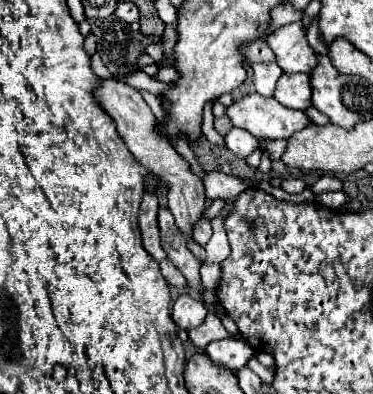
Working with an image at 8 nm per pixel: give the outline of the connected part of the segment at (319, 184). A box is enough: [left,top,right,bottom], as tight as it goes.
[311,176,343,194]

